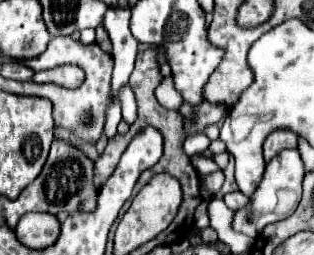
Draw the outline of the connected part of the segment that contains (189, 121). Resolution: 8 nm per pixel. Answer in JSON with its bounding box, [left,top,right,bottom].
[177,104,227,136]

